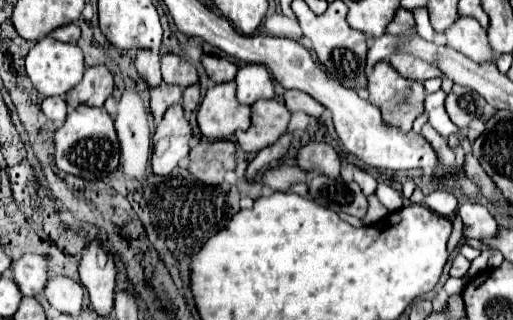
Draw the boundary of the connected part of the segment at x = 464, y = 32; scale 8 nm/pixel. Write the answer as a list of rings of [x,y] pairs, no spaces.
[[[459,16],[455,24],[445,30],[445,36],[447,36],[447,46],[465,54],[467,58],[475,62],[493,60],[493,54],[489,52],[487,32],[471,16]]]

